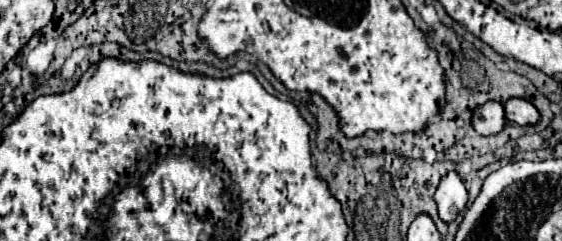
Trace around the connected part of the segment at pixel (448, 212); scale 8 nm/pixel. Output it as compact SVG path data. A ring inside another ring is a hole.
M449 172L445 178L441 178L439 188L435 192L435 202L439 206L439 218L447 224L455 222L457 214L465 210L467 206L467 188L457 172Z

